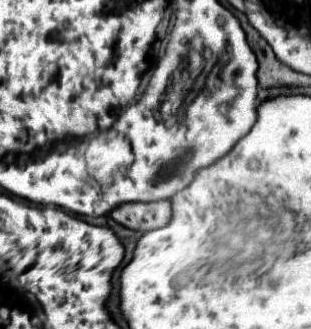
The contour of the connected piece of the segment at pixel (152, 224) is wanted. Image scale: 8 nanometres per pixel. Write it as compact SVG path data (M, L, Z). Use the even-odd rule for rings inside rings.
M127 203L111 215L117 223L135 229L135 231L153 231L161 229L171 221L171 203Z

